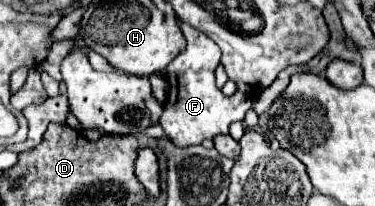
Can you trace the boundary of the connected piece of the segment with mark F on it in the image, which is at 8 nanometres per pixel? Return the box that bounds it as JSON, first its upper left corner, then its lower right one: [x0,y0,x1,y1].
[158,22,252,146]

